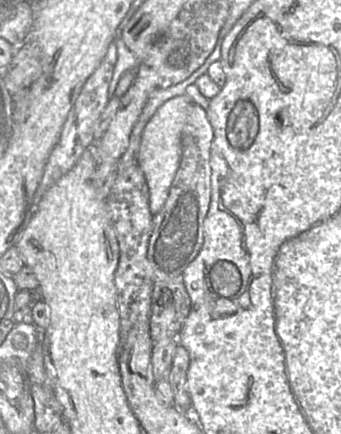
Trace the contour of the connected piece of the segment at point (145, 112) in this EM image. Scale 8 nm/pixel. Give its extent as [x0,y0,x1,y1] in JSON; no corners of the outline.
[131,39,222,136]

